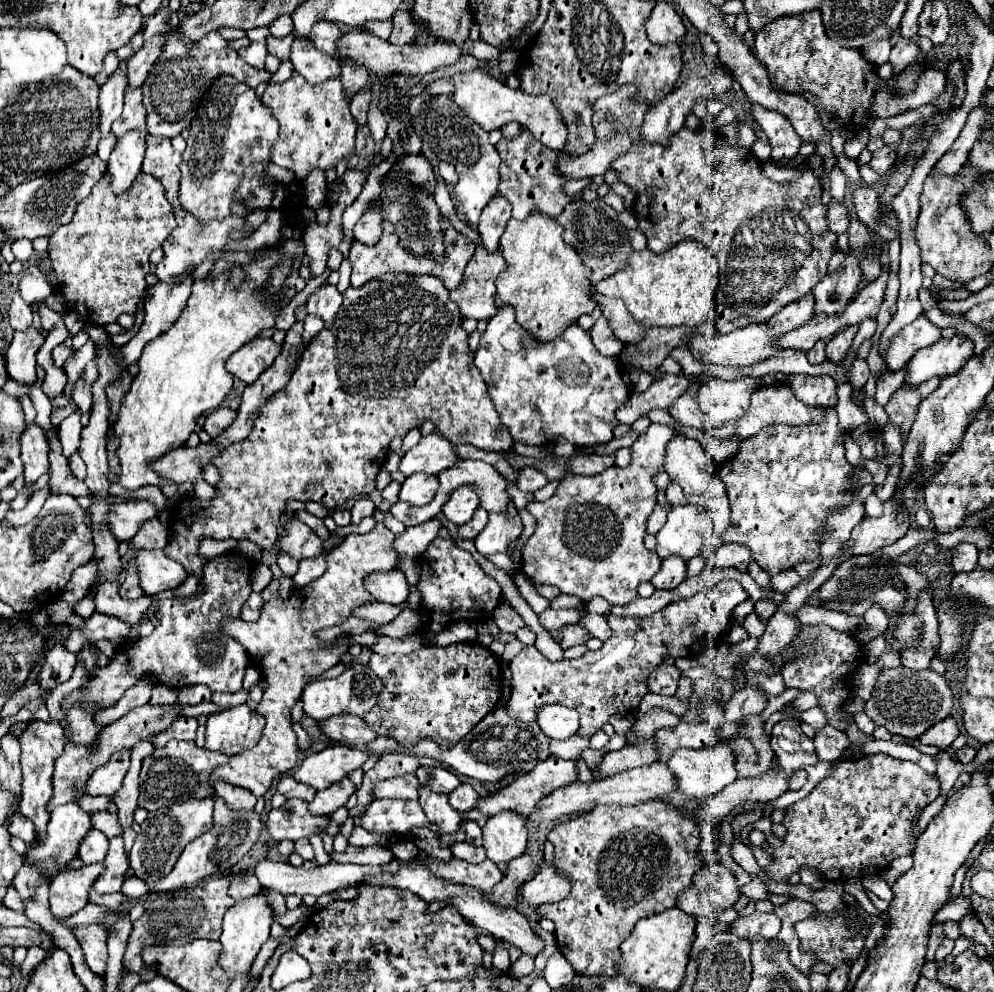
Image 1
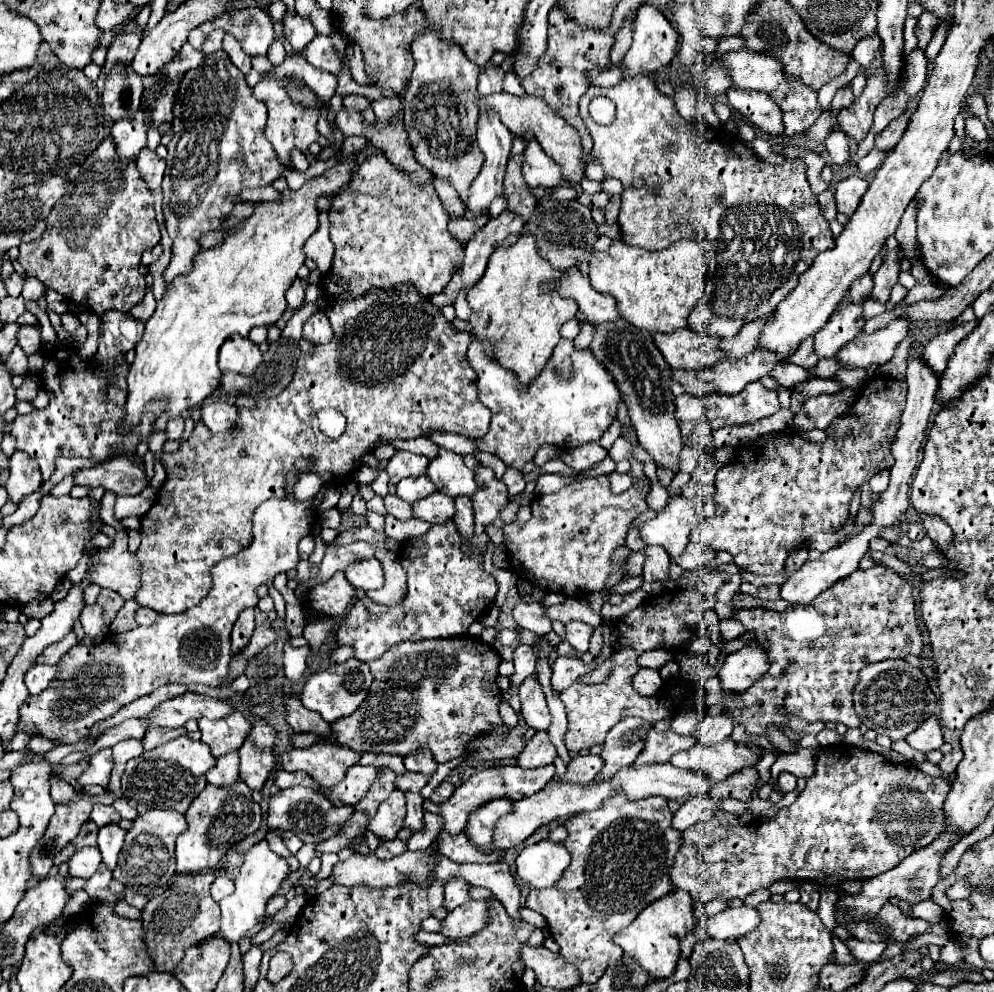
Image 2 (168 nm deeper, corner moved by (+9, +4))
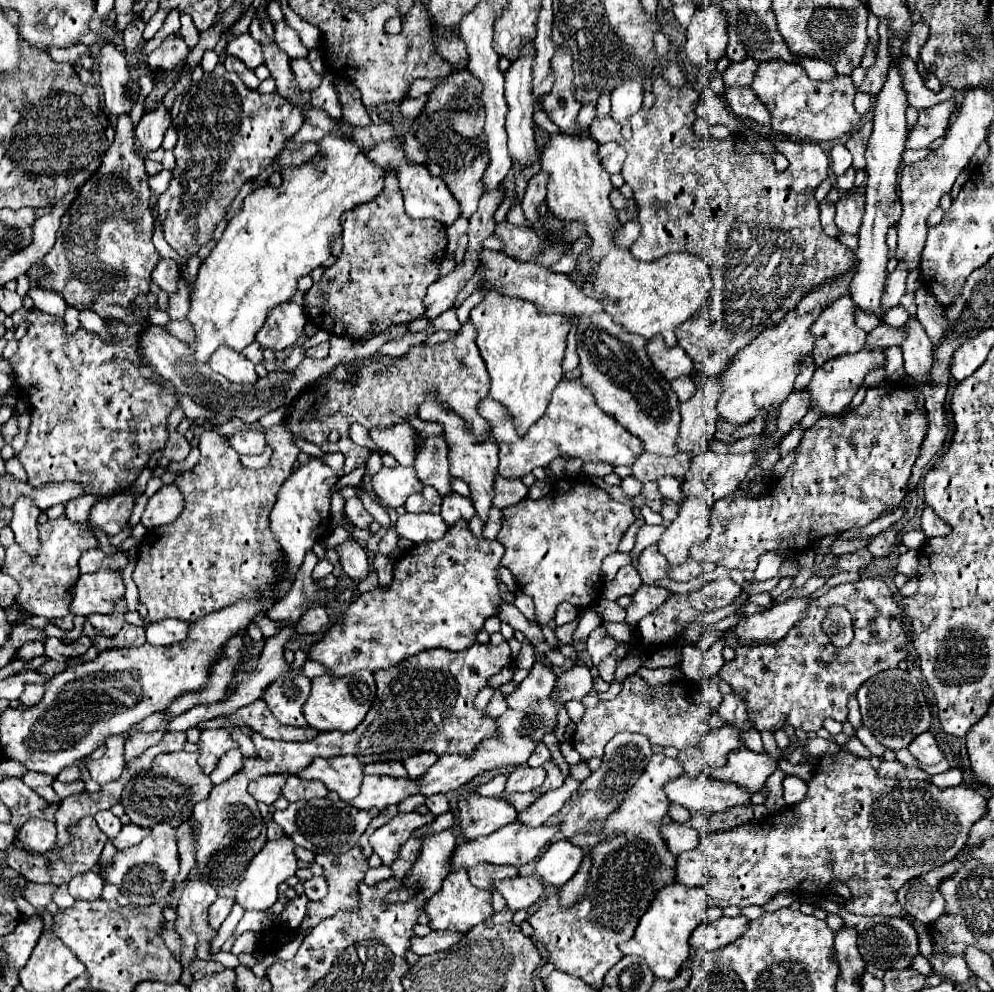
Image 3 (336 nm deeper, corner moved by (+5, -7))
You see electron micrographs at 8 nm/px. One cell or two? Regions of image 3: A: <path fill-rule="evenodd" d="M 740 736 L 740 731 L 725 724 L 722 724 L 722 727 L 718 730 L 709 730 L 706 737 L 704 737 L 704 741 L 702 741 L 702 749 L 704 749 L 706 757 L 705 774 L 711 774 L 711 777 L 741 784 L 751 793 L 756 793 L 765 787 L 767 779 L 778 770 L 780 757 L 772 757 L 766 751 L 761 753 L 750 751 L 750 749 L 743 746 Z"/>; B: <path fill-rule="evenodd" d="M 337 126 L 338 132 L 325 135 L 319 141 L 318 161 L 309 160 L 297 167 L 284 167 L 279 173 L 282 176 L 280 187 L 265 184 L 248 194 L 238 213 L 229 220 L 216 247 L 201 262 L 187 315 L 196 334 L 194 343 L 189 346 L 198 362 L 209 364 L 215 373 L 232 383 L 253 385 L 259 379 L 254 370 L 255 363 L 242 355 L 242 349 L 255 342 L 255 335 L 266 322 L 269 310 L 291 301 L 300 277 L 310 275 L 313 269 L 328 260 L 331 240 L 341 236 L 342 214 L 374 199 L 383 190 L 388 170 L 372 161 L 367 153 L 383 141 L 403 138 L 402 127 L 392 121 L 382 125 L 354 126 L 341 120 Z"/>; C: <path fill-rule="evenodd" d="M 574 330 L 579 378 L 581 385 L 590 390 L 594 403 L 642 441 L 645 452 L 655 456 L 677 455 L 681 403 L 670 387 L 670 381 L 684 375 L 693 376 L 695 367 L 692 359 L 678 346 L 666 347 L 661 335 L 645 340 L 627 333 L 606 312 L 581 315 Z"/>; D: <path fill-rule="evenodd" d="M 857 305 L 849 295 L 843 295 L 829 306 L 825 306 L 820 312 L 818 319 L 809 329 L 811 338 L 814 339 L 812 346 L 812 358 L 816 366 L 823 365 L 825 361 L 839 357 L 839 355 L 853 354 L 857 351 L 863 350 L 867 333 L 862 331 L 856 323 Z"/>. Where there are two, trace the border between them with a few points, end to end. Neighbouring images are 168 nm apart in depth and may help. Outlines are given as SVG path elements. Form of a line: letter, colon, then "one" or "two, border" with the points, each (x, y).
A: two, border (742, 746), (736, 747), (728, 755), (724, 766), (715, 768), (711, 773)
B: two, border (241, 352), (222, 345), (208, 359), (209, 363)
C: two, border (648, 340), (645, 343), (647, 357), (653, 368), (669, 382)
D: one

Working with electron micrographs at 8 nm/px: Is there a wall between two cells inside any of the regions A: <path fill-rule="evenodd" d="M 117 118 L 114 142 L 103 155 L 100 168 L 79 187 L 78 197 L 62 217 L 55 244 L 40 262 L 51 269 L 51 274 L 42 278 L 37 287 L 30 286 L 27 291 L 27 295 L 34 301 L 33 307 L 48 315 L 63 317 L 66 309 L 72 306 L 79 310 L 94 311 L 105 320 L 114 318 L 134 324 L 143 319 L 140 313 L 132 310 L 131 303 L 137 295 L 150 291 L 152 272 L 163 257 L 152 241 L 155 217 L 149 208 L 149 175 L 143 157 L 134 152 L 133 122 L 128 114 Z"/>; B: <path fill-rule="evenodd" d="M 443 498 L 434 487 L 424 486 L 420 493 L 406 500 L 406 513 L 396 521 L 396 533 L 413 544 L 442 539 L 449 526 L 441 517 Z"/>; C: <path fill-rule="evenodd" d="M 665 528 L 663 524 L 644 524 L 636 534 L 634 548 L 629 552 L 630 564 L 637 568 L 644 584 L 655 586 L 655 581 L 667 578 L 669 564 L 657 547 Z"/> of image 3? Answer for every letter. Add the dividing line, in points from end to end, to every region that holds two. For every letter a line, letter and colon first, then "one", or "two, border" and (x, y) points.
A: two, border (37, 286), (44, 286), (57, 291), (69, 305)
B: two, border (406, 512), (423, 513), (440, 514)
C: two, border (656, 545), (650, 544), (639, 554), (637, 557), (637, 567)

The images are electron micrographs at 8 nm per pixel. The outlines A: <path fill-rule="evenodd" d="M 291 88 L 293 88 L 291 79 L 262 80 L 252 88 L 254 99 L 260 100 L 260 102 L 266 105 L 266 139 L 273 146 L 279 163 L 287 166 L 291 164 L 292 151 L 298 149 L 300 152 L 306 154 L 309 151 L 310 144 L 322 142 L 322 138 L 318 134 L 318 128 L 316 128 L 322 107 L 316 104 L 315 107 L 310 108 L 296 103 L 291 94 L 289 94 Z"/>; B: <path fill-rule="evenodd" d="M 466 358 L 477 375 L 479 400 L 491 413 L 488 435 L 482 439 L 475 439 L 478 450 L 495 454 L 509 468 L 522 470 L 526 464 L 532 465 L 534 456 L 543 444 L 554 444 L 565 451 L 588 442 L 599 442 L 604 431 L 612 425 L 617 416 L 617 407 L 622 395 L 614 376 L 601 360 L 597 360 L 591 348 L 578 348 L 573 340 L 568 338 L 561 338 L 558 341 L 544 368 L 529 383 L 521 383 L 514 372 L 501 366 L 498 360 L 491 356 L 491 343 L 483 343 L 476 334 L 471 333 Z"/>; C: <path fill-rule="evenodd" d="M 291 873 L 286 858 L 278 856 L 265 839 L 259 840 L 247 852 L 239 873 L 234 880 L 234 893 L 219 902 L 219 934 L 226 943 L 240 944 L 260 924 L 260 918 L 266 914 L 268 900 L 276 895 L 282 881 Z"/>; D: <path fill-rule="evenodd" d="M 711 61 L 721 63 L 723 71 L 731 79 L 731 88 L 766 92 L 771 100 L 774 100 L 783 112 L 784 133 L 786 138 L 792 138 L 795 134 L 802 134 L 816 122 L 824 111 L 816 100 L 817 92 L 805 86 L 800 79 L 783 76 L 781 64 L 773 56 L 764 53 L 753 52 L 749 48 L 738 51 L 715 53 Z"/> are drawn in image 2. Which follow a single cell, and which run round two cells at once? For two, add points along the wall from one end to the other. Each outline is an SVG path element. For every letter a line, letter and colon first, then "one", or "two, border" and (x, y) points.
A: one
B: one
C: one
D: one

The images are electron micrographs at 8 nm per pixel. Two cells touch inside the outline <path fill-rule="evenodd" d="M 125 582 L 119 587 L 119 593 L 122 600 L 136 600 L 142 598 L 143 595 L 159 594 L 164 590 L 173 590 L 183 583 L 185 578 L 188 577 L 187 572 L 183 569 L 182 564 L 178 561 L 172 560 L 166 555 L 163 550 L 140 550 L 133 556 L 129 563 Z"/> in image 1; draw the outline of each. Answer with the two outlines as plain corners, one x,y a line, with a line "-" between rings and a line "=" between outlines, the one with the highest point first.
140,550
133,556
139,587
144,595
173,590
188,577
182,564
172,560
163,550
=
131,559
129,568
127,570
125,582
119,587
119,593
122,600
136,600
142,598
144,595
143,590
139,587
138,575
136,575
136,569
134,565
134,559

